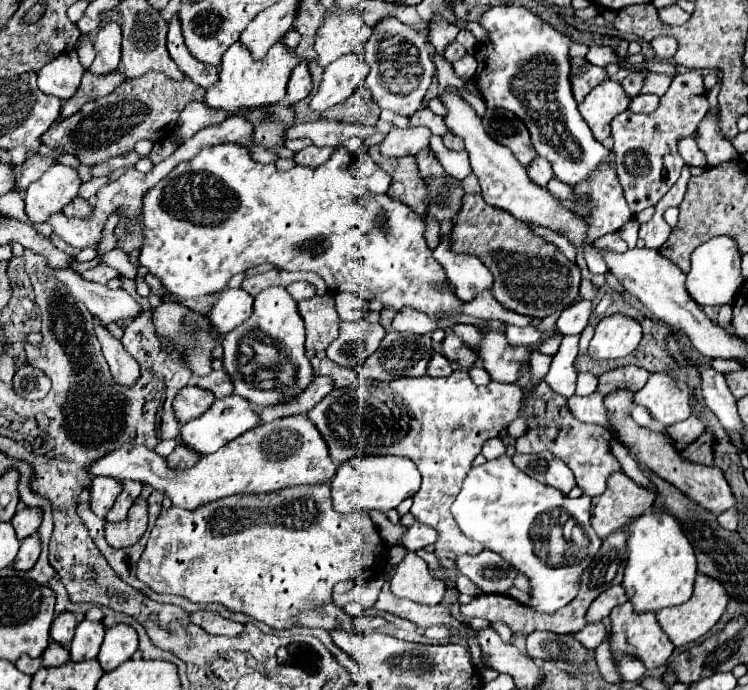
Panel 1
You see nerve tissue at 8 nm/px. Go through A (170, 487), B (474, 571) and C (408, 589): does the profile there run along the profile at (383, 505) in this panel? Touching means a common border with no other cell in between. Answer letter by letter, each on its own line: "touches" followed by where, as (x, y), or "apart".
A: touches (334, 474)
B: apart
C: apart

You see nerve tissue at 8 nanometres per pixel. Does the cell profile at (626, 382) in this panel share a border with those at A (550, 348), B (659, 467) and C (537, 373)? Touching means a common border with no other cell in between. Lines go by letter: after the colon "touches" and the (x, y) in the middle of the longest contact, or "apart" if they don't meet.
A: apart
B: touches (620, 389)
C: apart

